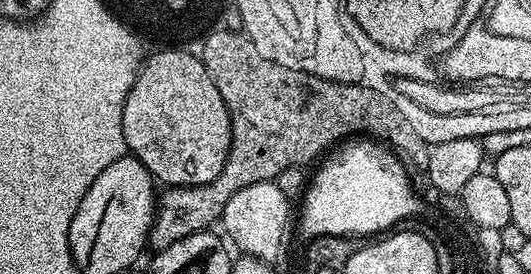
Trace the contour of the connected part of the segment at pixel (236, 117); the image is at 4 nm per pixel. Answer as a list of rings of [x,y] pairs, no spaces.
[[[214,28],[202,42],[200,57],[206,65],[208,76],[212,76],[212,84],[220,88],[220,97],[228,108],[228,116],[232,124],[232,140],[228,160],[216,176],[208,184],[199,186],[171,186],[161,191],[154,211],[154,223],[150,229],[148,243],[151,251],[157,252],[168,248],[168,244],[176,244],[176,240],[184,240],[184,236],[192,236],[201,230],[208,230],[219,221],[232,196],[240,192],[240,188],[248,188],[248,184],[272,182],[277,179],[284,168],[300,166],[309,167],[313,158],[321,159],[326,149],[337,147],[343,140],[351,136],[365,136],[377,140],[393,150],[398,161],[410,171],[415,179],[426,178],[426,165],[430,155],[430,147],[420,135],[408,124],[408,119],[391,104],[389,97],[381,89],[372,86],[357,86],[324,80],[320,76],[312,76],[308,72],[300,72],[292,68],[284,68],[272,60],[264,60],[258,54],[258,47],[254,41],[247,38],[245,33],[229,28]]]

